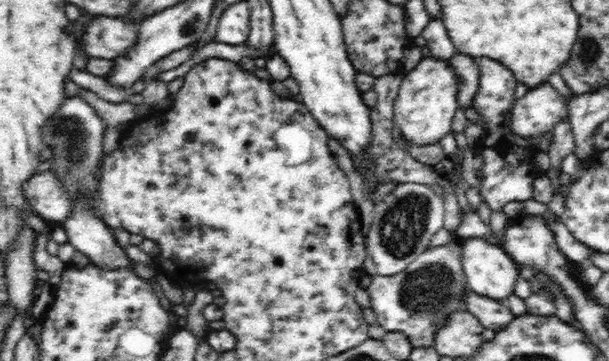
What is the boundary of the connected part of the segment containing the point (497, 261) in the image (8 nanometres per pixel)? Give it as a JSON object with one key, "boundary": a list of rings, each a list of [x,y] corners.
{"boundary":[[[483,237],[464,238],[462,268],[466,273],[468,288],[479,295],[484,295],[499,302],[506,302],[513,295],[513,289],[519,279],[519,267],[513,256],[502,245],[491,243]]]}

